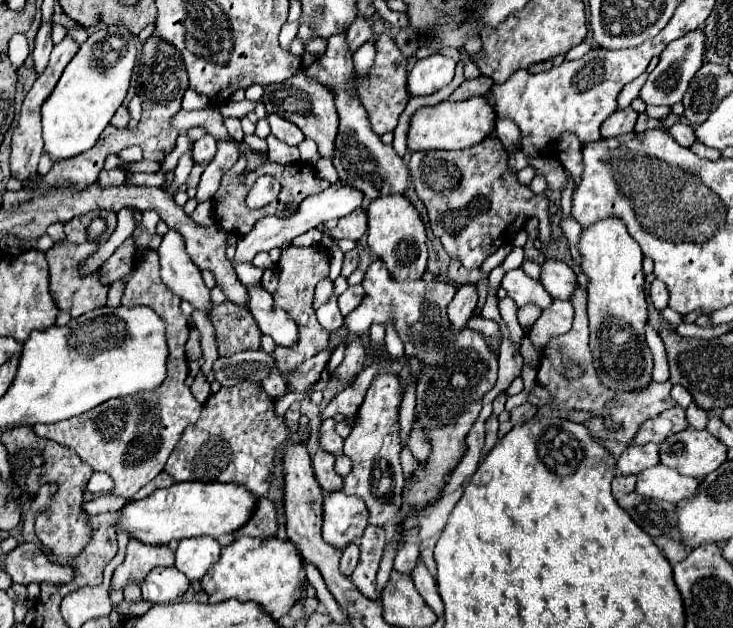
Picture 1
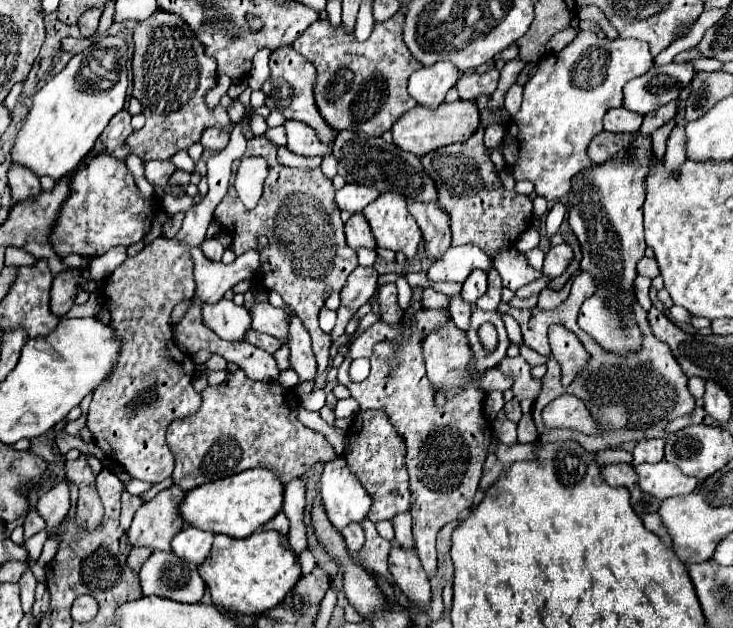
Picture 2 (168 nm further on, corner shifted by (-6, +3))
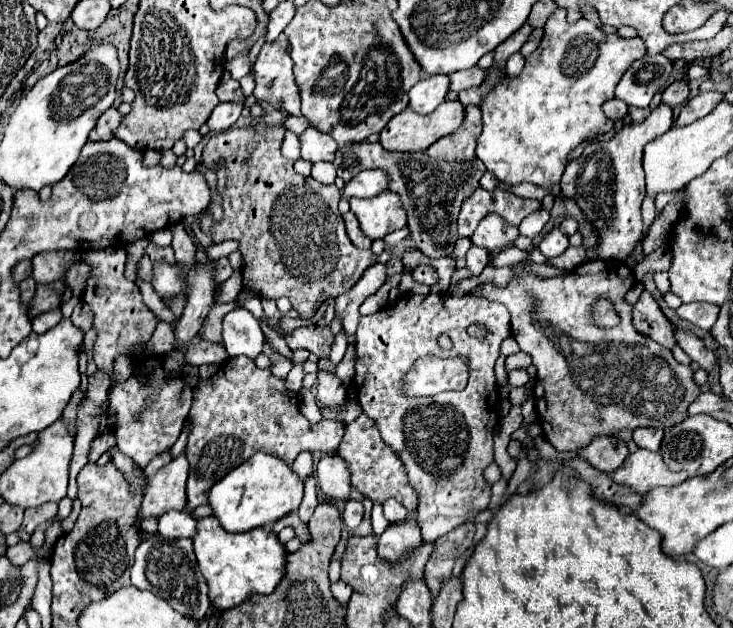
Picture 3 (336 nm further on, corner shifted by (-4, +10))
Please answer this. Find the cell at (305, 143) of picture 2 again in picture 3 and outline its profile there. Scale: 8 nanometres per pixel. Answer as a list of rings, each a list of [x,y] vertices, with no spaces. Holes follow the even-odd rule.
[[[308,126],[300,136],[300,148],[302,148],[302,158],[310,162],[332,162],[334,152],[336,152],[336,142],[332,136],[316,132],[316,128]]]

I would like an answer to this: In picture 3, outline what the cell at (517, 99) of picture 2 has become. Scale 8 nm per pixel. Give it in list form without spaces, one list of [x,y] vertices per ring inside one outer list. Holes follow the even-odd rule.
[[[520,52],[512,54],[512,56],[508,58],[508,62],[506,62],[506,74],[508,74],[510,78],[518,78],[520,72],[522,72],[522,68],[524,68],[524,58],[522,58],[522,54],[520,54]]]

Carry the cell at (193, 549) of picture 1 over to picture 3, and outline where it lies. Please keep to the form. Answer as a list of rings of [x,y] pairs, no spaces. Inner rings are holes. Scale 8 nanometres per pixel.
[[[166,512],[158,520],[158,532],[164,538],[194,538],[196,536],[196,520],[188,512]]]

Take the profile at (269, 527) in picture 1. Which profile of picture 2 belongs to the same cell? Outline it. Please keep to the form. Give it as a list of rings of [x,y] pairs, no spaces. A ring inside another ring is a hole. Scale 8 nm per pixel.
[[[278,513],[270,523],[264,525],[264,529],[274,529],[280,535],[286,535],[288,533],[288,519],[286,519],[286,515],[284,513]]]

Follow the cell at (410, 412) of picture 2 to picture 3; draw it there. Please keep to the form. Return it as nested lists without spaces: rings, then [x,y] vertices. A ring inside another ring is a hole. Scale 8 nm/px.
[[[412,294],[412,296],[402,296],[402,300],[396,300],[394,304],[382,308],[376,314],[360,316],[360,324],[356,330],[356,374],[354,374],[354,386],[358,390],[356,398],[362,410],[372,420],[376,420],[382,440],[400,456],[406,468],[408,482],[418,496],[418,508],[414,520],[420,526],[424,544],[434,544],[442,534],[446,534],[448,530],[456,528],[466,520],[472,520],[480,510],[488,506],[490,484],[484,480],[482,472],[494,460],[492,436],[498,424],[498,406],[494,402],[492,410],[490,394],[498,396],[494,362],[500,356],[500,344],[506,336],[510,336],[510,312],[504,308],[504,304],[496,304],[482,296],[472,296],[472,294],[460,298],[450,294],[426,294],[426,296]],[[474,322],[486,326],[488,330],[488,336],[482,342],[468,336],[466,332],[466,328]],[[442,332],[446,332],[452,338],[454,342],[452,350],[438,348],[436,338]],[[424,356],[466,358],[470,374],[466,388],[462,392],[440,392],[436,396],[422,396],[422,398],[406,396],[404,378],[414,366],[414,362]]]

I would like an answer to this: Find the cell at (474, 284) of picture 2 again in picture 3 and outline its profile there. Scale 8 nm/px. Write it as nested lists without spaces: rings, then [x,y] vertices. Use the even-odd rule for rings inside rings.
[[[472,246],[466,254],[466,270],[470,272],[470,276],[480,276],[480,272],[486,268],[486,264],[488,264],[488,252]]]

